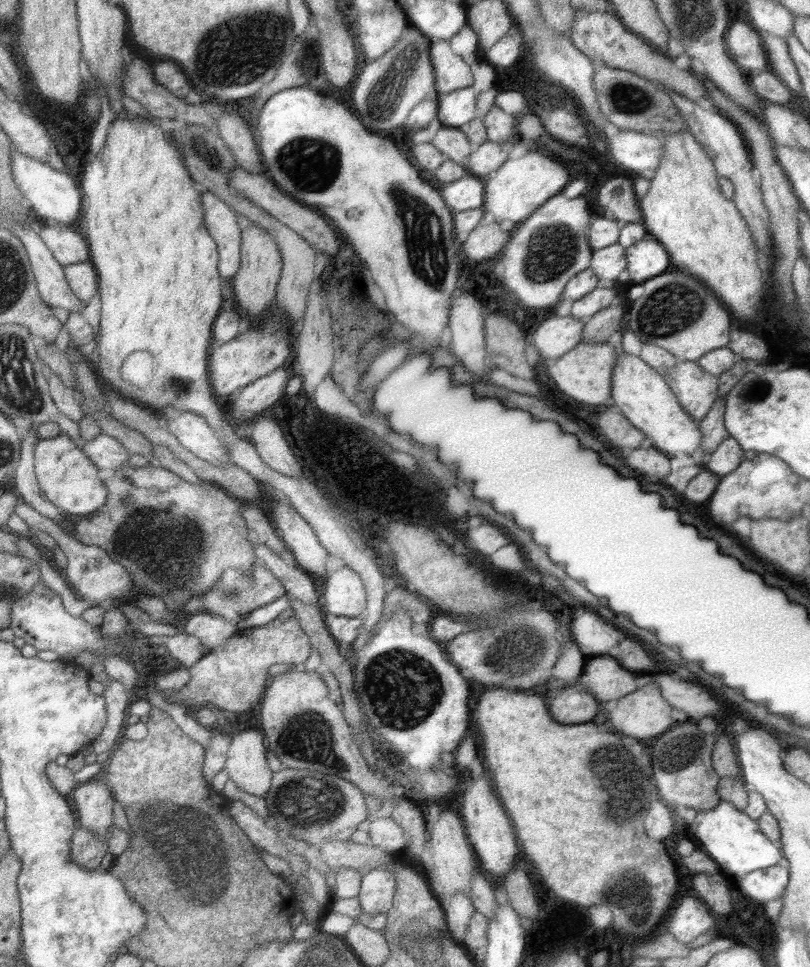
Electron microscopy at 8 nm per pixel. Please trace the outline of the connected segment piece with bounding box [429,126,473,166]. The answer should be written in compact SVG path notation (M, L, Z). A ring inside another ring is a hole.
M441 126L429 142L431 142L441 154L445 154L447 160L457 162L459 166L463 166L463 164L467 162L467 154L473 152L473 146L471 146L471 142L467 140L467 134L459 132L457 128Z

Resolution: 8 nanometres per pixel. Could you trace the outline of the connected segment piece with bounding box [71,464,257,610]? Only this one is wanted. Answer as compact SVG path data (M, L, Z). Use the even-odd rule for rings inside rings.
M125 464L113 472L103 474L103 484L107 490L107 502L103 504L103 510L99 510L91 518L71 520L71 536L85 546L103 548L113 562L121 564L129 572L133 586L145 590L147 596L155 594L155 598L159 600L163 596L171 596L183 610L187 600L191 596L203 596L203 592L221 578L223 570L241 570L243 574L251 576L251 566L255 564L257 556L253 552L253 534L241 518L243 502L225 494L225 490L221 490L219 486L209 482L189 484L177 474L155 464L137 470L131 470ZM173 512L179 512L179 520L187 522L157 522L165 514L171 516Z

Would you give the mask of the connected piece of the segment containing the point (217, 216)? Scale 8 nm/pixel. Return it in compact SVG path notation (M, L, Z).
M201 194L203 226L217 244L217 270L221 274L221 288L227 288L227 280L239 272L241 266L241 230L231 214L229 206L215 194Z

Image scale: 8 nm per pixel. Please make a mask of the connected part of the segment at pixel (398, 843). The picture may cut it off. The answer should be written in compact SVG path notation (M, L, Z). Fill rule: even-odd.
M391 816L373 820L369 824L369 838L371 838L371 846L381 848L385 852L405 850L405 844L407 844L407 836Z

